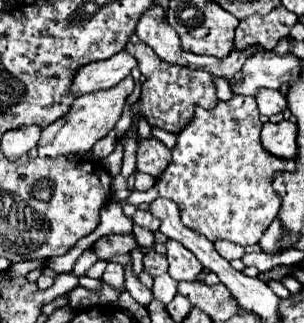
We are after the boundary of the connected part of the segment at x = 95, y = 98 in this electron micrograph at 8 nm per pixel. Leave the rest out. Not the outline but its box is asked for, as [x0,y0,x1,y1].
[37,77,135,159]

